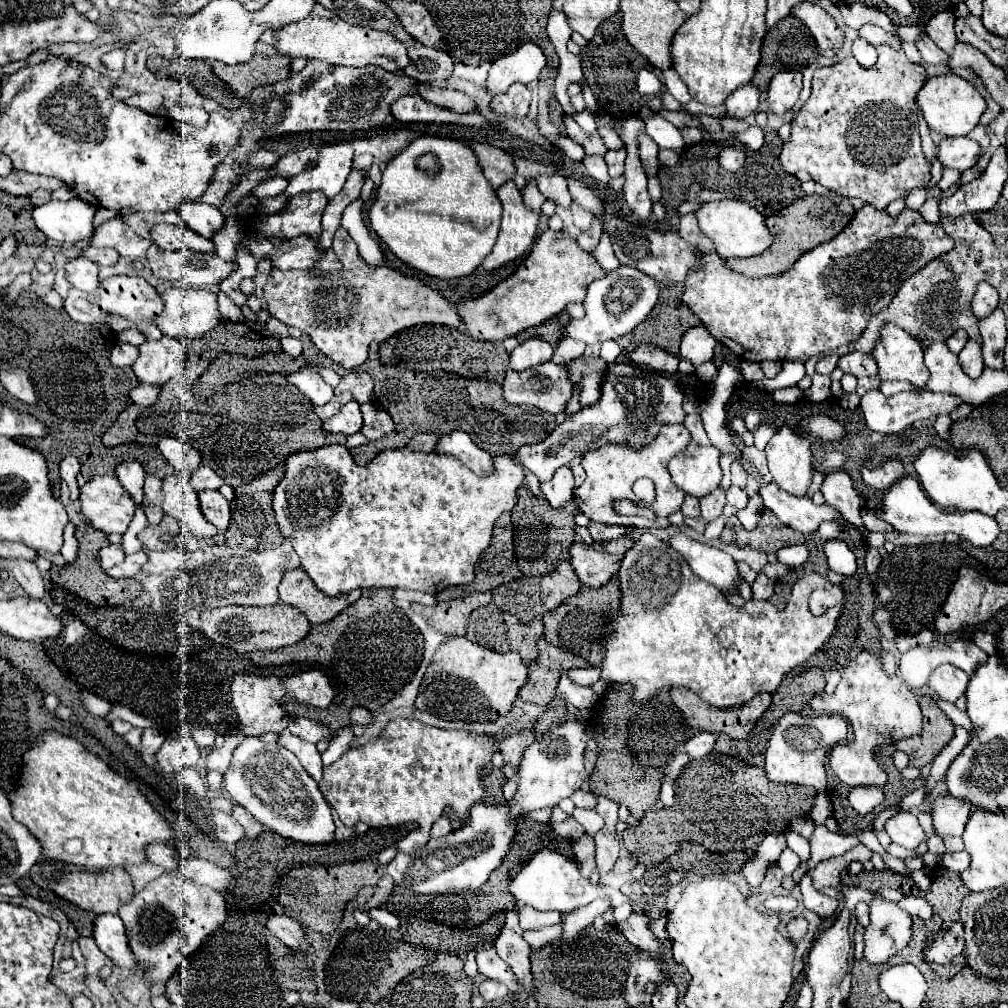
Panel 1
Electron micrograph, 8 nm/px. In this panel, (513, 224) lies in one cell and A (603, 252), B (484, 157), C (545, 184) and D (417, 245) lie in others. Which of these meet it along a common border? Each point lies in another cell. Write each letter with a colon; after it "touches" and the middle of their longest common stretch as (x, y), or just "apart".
A: apart
B: touches (503, 183)
C: apart
D: touches (499, 228)

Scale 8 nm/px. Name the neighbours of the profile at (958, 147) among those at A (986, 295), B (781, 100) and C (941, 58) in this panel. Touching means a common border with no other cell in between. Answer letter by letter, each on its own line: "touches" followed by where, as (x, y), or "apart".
A: apart
B: apart
C: apart

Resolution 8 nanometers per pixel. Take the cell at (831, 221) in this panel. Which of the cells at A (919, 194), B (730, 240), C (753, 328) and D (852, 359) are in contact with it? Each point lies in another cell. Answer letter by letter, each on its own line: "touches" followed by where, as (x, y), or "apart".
A: apart
B: touches (762, 251)
C: touches (795, 260)
D: apart

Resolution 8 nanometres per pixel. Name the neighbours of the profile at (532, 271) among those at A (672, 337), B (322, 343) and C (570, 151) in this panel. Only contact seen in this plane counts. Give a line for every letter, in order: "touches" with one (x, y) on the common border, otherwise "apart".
A: apart
B: touches (459, 317)
C: apart

